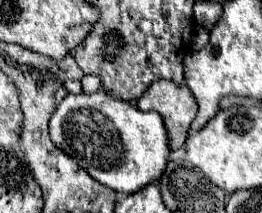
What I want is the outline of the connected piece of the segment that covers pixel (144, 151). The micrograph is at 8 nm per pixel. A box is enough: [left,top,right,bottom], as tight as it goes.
[50,92,172,194]

